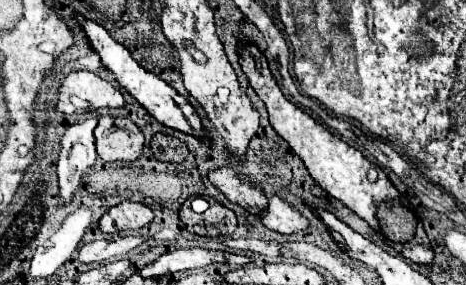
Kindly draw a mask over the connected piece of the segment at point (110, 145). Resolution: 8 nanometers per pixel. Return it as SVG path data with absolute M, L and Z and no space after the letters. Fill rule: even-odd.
M101 115L99 127L101 129L95 129L95 139L97 139L97 153L103 161L135 161L141 155L143 131L129 117Z

